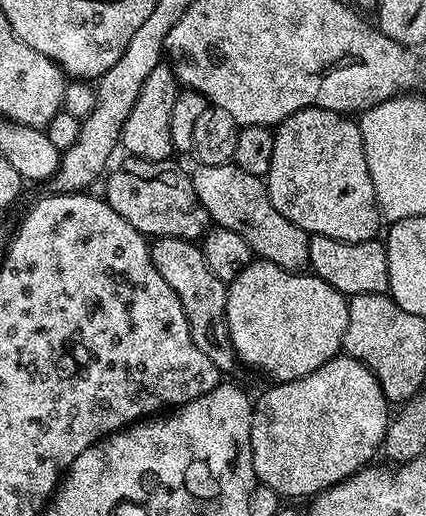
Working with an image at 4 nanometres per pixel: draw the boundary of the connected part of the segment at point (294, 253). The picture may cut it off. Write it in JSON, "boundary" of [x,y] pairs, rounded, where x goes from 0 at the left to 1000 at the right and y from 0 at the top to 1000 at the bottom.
{"boundary":[[[545,316],[523,322],[465,318],[458,328],[448,335],[458,378],[467,378],[467,393],[477,393],[500,436],[570,455],[610,504],[646,510],[676,529],[716,529],[725,521],[728,453],[646,409],[615,345],[580,339],[580,331]]]}

